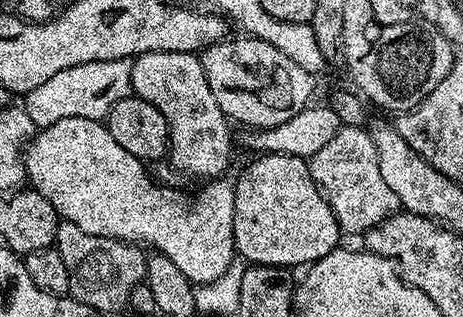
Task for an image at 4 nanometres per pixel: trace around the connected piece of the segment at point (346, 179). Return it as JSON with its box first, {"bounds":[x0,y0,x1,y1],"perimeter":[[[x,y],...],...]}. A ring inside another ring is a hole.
{"bounds":[310,126,401,236],"perimeter":[[[341,126],[333,139],[324,148],[318,149],[310,160],[316,186],[324,194],[324,200],[330,205],[345,236],[363,236],[364,232],[401,210],[398,197],[394,197],[394,189],[386,185],[382,169],[378,169],[378,153],[374,149],[372,136],[364,130],[363,126]]]}

